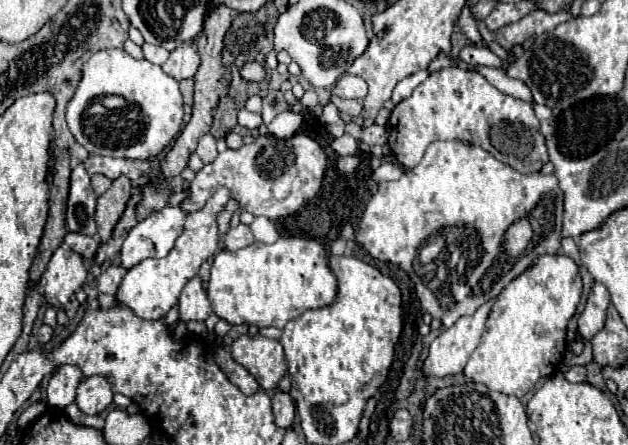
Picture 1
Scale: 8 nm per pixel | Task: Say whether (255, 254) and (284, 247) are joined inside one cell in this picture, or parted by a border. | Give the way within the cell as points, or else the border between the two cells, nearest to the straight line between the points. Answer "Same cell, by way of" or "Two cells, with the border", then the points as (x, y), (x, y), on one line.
Same cell, by way of (262, 251)

